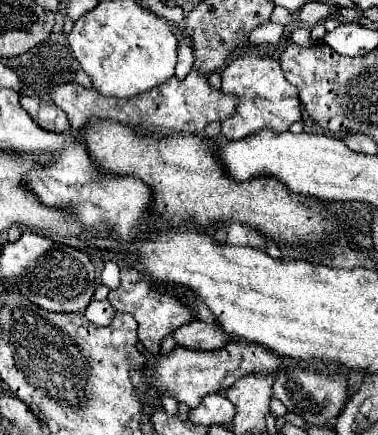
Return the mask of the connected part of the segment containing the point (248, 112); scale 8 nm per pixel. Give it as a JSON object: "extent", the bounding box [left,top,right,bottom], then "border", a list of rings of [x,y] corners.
{"extent":[221,56,301,140],"border":[[[239,56],[223,70],[221,90],[239,96],[239,106],[233,116],[221,124],[221,136],[239,140],[255,134],[263,126],[271,126],[275,132],[285,132],[293,122],[301,120],[301,100],[293,84],[287,82],[279,60],[263,56]]]}

